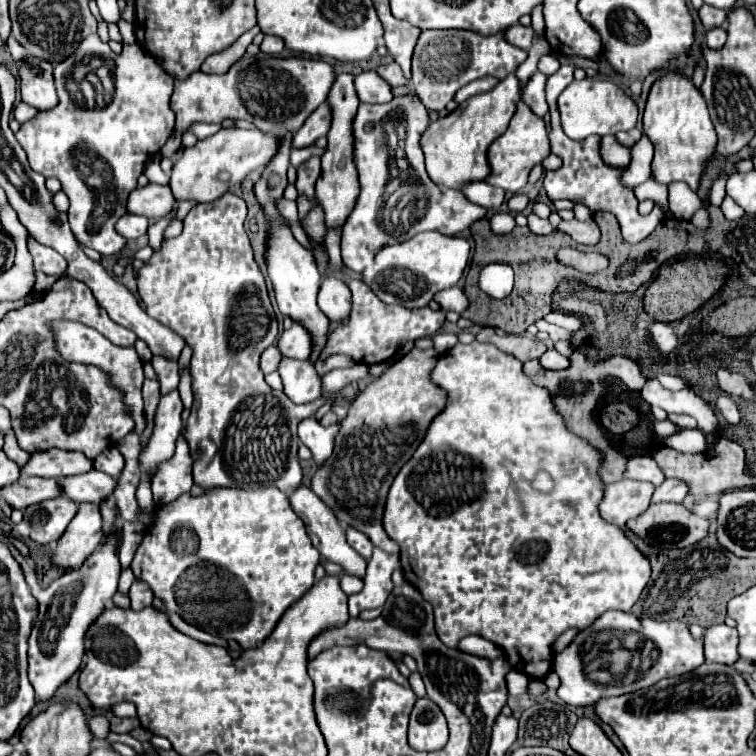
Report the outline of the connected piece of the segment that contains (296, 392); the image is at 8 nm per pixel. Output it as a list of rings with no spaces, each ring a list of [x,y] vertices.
[[[307,360],[295,362],[289,370],[279,370],[285,394],[295,404],[307,404],[321,396],[321,378]]]

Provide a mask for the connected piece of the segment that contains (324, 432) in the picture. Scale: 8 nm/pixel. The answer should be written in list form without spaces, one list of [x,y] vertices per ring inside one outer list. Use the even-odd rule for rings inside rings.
[[[313,418],[303,420],[299,424],[299,438],[313,452],[313,460],[315,460],[317,466],[323,466],[325,458],[331,456],[333,442],[335,442],[335,436],[337,436],[339,429],[339,421],[329,426],[329,428],[325,428],[319,422],[315,422]]]

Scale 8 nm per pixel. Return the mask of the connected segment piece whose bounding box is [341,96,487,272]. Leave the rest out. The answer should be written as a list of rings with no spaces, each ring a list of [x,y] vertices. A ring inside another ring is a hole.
[[[401,96],[387,104],[359,104],[353,118],[353,162],[359,170],[361,194],[341,232],[341,254],[347,268],[361,272],[383,246],[405,242],[419,232],[435,230],[445,236],[455,236],[475,220],[487,216],[483,206],[469,202],[463,194],[455,190],[441,194],[433,186],[419,146],[427,124],[427,108],[417,96]],[[387,144],[397,144],[397,166],[395,154]]]

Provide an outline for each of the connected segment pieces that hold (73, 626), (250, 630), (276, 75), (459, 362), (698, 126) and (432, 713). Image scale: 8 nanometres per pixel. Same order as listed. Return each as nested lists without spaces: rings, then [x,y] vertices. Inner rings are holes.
[[[101,502],[101,514],[103,514],[103,530],[107,532],[107,540],[103,546],[99,546],[77,570],[69,570],[65,574],[61,574],[57,580],[53,580],[47,588],[39,588],[39,584],[35,584],[35,580],[29,580],[31,592],[39,602],[39,618],[37,624],[33,626],[31,638],[29,638],[29,682],[35,688],[35,698],[37,700],[49,700],[55,690],[67,682],[71,678],[71,674],[81,666],[83,654],[85,654],[85,634],[89,630],[89,626],[95,622],[95,618],[105,610],[105,604],[113,598],[113,594],[117,592],[117,582],[119,582],[119,574],[121,574],[121,564],[119,558],[115,554],[117,550],[117,538],[113,536],[115,532],[115,516],[117,512],[107,504]]]
[[[215,488],[215,490],[211,490],[211,492],[205,492],[205,494],[201,494],[201,496],[199,496],[199,498],[193,498],[193,496],[191,496],[191,494],[183,494],[183,496],[179,496],[179,498],[177,498],[177,500],[173,500],[173,502],[169,502],[169,504],[163,504],[163,506],[159,506],[159,508],[157,508],[157,510],[155,510],[155,522],[153,522],[153,526],[151,526],[151,530],[149,530],[149,528],[147,528],[147,530],[145,530],[145,534],[143,534],[143,540],[141,540],[141,544],[139,544],[139,548],[137,548],[137,550],[135,550],[135,556],[133,556],[133,564],[131,564],[131,568],[133,568],[133,574],[135,574],[135,578],[141,578],[141,580],[145,580],[145,582],[147,582],[147,584],[149,584],[149,588],[151,588],[151,590],[153,590],[153,594],[155,594],[155,596],[157,596],[157,598],[161,598],[161,600],[163,600],[163,604],[165,604],[165,610],[167,610],[167,612],[177,612],[177,614],[179,614],[179,616],[181,616],[181,618],[183,618],[183,620],[185,620],[185,622],[187,622],[187,624],[191,624],[191,626],[197,626],[197,628],[199,628],[199,630],[205,630],[205,632],[209,632],[209,634],[215,634],[215,636],[221,636],[221,638],[225,638],[225,640],[235,640],[235,642],[239,642],[239,646],[241,646],[241,648],[245,648],[245,650],[247,650],[247,648],[255,648],[255,646],[259,646],[259,644],[261,644],[261,642],[263,642],[263,640],[265,640],[265,638],[267,638],[267,636],[269,636],[269,634],[271,634],[271,632],[273,632],[273,628],[275,628],[275,624],[277,624],[277,622],[279,622],[279,618],[281,618],[281,616],[283,616],[283,612],[285,612],[285,610],[287,610],[287,608],[289,608],[289,606],[291,606],[291,604],[295,604],[295,602],[297,602],[297,600],[299,600],[299,598],[301,598],[301,596],[303,596],[303,594],[305,594],[305,592],[307,592],[307,590],[309,590],[309,588],[311,588],[311,586],[313,586],[313,582],[315,582],[315,568],[317,568],[317,564],[319,564],[319,558],[321,558],[321,556],[319,556],[319,552],[317,552],[317,548],[313,548],[313,546],[311,546],[311,542],[309,542],[309,536],[307,536],[307,532],[305,532],[305,524],[303,524],[303,522],[301,522],[301,518],[299,518],[299,516],[297,516],[297,514],[295,514],[295,512],[293,512],[293,508],[291,508],[291,506],[289,506],[289,500],[287,500],[287,496],[285,496],[285,494],[283,494],[283,492],[281,492],[281,490],[275,490],[275,488],[259,488],[259,490],[239,490],[239,488]],[[191,568],[193,568],[193,570],[195,570],[195,568],[199,568],[199,570],[197,570],[197,572],[193,572],[193,576],[191,576],[191,580],[185,580],[185,574],[189,574],[189,570],[191,570]]]
[[[243,56],[221,76],[205,74],[201,70],[193,72],[185,80],[175,80],[175,92],[171,96],[171,110],[177,114],[175,134],[187,134],[191,124],[197,122],[211,124],[223,122],[225,118],[249,120],[263,132],[295,134],[313,110],[327,100],[333,78],[333,66],[315,58]]]
[[[475,340],[471,344],[457,344],[447,354],[443,354],[433,370],[433,382],[449,392],[447,408],[433,420],[425,440],[419,444],[413,458],[399,470],[399,474],[393,480],[387,494],[387,502],[385,502],[385,514],[383,514],[385,532],[401,548],[401,564],[403,564],[405,580],[411,582],[421,592],[421,596],[433,606],[435,630],[445,646],[457,648],[463,636],[477,634],[491,640],[499,648],[503,648],[507,654],[507,660],[511,662],[515,670],[521,670],[537,678],[545,678],[553,662],[553,652],[547,652],[547,646],[551,646],[557,640],[557,636],[565,632],[567,628],[585,630],[603,612],[611,608],[629,612],[651,578],[651,562],[627,538],[623,528],[617,528],[615,524],[605,522],[601,518],[599,502],[603,498],[605,484],[599,478],[599,464],[593,460],[587,460],[587,452],[591,452],[593,446],[589,446],[585,438],[577,438],[565,426],[565,420],[561,418],[561,414],[557,414],[553,406],[553,398],[549,390],[543,390],[543,386],[533,384],[533,380],[523,372],[523,362],[519,362],[511,354],[501,352],[493,344],[483,344]],[[543,474],[551,478],[553,482],[549,492],[543,492],[543,482],[539,480]]]
[[[667,72],[653,82],[643,114],[643,132],[655,146],[653,158],[655,180],[661,184],[681,180],[687,182],[693,190],[697,190],[705,164],[715,150],[717,134],[709,118],[705,98],[701,90],[695,88],[689,76]]]
[[[419,698],[411,712],[409,746],[419,752],[441,750],[447,742],[447,722],[439,706],[429,698]]]

